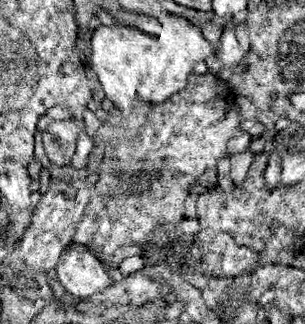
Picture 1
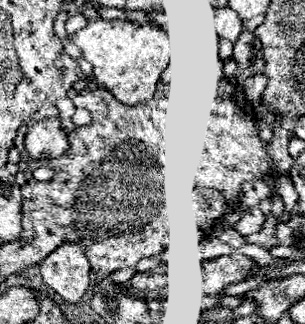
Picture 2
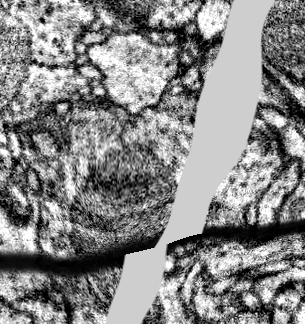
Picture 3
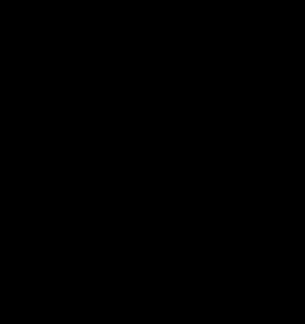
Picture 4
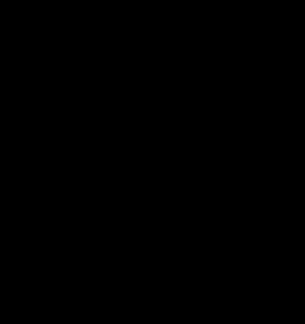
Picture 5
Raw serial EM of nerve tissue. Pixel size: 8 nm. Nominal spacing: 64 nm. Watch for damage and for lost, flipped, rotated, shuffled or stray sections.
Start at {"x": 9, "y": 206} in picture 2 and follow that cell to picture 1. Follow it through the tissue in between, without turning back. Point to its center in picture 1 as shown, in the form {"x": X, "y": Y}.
{"x": 14, "y": 182}

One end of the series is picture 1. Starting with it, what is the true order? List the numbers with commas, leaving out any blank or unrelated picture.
1, 2, 3

